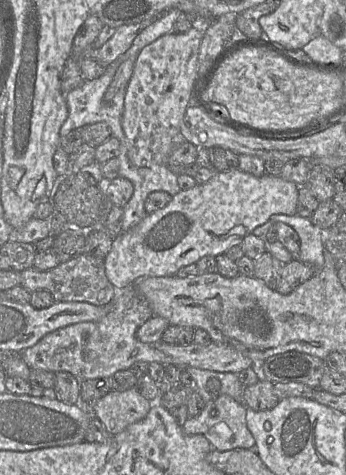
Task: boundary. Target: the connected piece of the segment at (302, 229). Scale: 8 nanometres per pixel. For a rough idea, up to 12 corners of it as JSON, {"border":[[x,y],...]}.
{"border":[[272,215],[251,234],[265,240],[276,222],[300,239],[299,261],[324,266],[324,230],[310,218]]}

